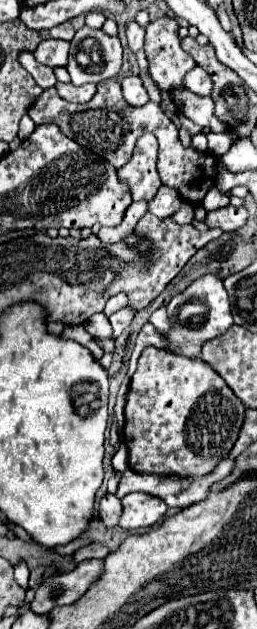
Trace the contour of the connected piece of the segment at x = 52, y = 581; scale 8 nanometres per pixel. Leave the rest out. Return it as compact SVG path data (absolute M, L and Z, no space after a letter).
M86 559L78 563L72 571L46 577L36 589L36 597L30 603L34 613L50 613L54 607L70 605L78 601L92 583L100 579L104 571L102 559Z

